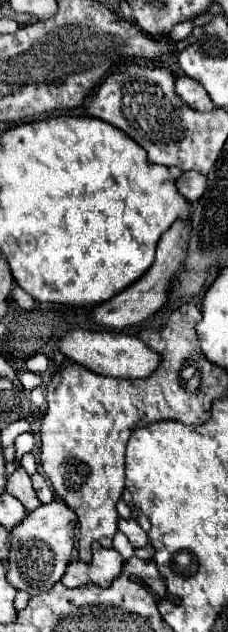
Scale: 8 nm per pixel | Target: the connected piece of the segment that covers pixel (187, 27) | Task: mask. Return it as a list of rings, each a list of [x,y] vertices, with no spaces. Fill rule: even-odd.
[[[181,22],[181,24],[177,24],[177,26],[169,32],[169,38],[171,38],[171,40],[175,40],[175,42],[185,40],[185,38],[193,32],[193,28],[195,28],[195,24],[193,24],[193,22]]]

